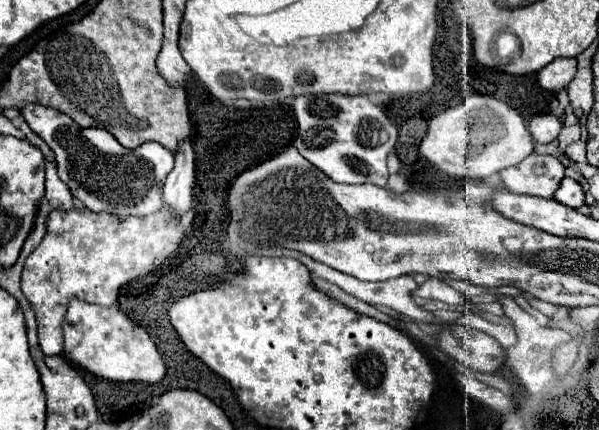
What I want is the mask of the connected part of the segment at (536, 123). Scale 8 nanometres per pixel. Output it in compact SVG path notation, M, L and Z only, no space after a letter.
M537 114L537 116L533 116L529 128L531 128L531 134L537 142L547 144L559 136L563 124L561 124L561 118L555 114Z

